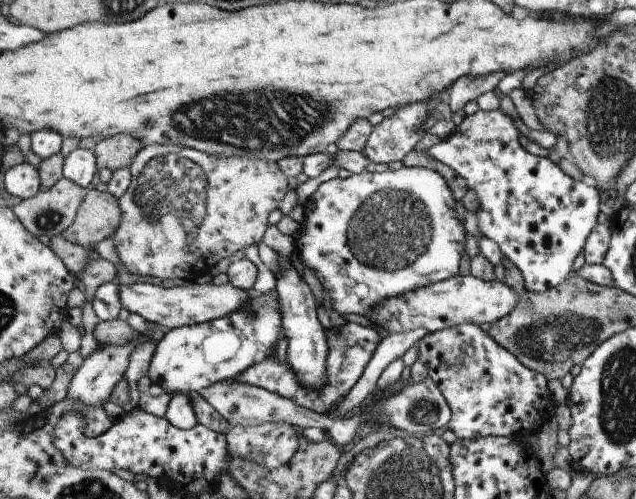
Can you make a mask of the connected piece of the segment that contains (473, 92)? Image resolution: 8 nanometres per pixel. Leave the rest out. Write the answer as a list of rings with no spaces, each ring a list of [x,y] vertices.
[[[506,72],[490,73],[490,77],[462,77],[458,85],[452,85],[449,93],[448,105],[452,112],[462,111],[466,104],[478,99],[485,91],[492,91],[497,83],[506,75]]]

